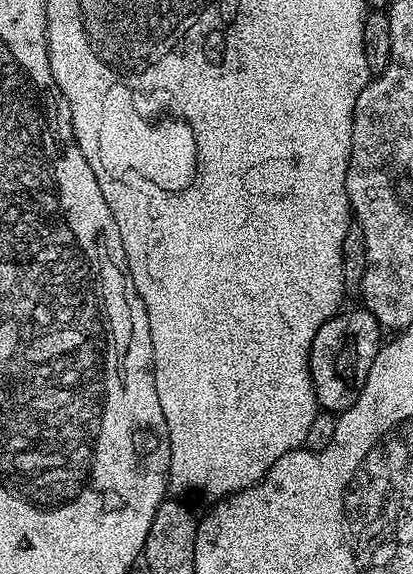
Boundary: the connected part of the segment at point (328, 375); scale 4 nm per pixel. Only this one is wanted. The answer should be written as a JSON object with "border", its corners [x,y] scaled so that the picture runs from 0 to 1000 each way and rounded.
{"border":[[[884,538],[835,542],[785,559],[785,566],[765,573],[765,587],[755,587],[751,655],[770,707],[789,720],[840,716],[862,692],[872,692],[891,643],[901,643],[901,629],[910,629],[915,610],[930,596],[930,571],[910,559],[903,545]]]}

